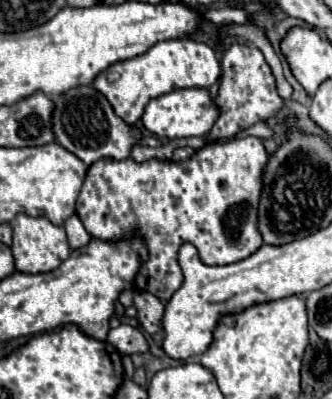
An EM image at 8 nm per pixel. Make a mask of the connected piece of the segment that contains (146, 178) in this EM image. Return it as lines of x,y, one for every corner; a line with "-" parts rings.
257,137
233,139
229,143
209,143
199,149
191,159
183,163
175,161
133,161
123,159
99,159
87,171
85,183
77,199
77,217
85,225
87,233
97,239
115,241
129,235
141,235
149,245
149,259
143,263
135,277
135,287
139,291
149,291
161,299
169,299
183,283
183,273
177,263
177,249
181,243
191,241
205,265
229,265
241,261
255,253
263,241
257,231
257,203
261,195
261,173
267,163
267,151

